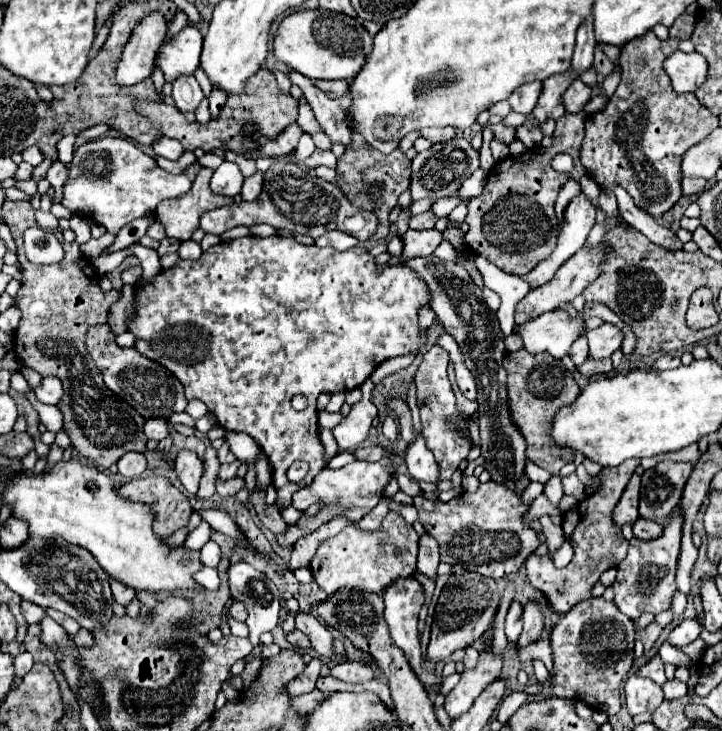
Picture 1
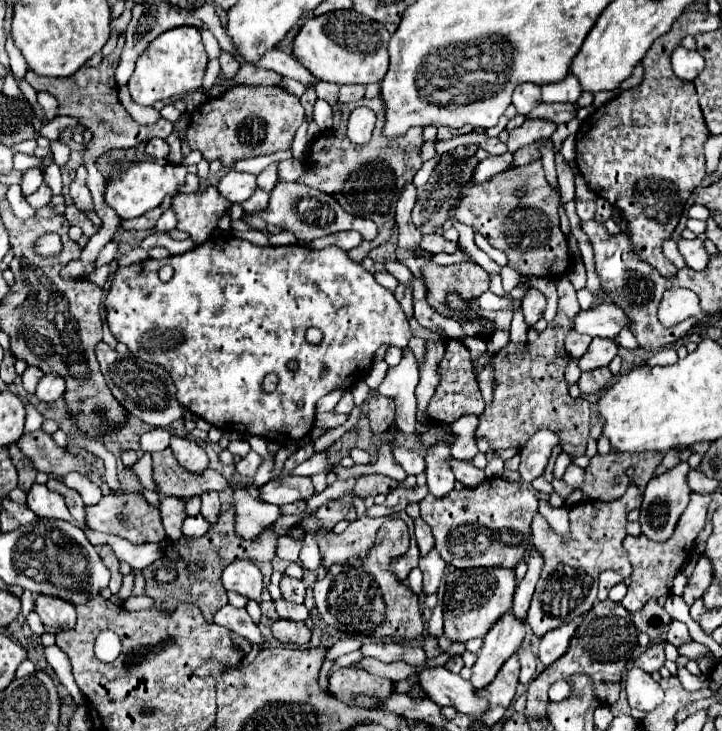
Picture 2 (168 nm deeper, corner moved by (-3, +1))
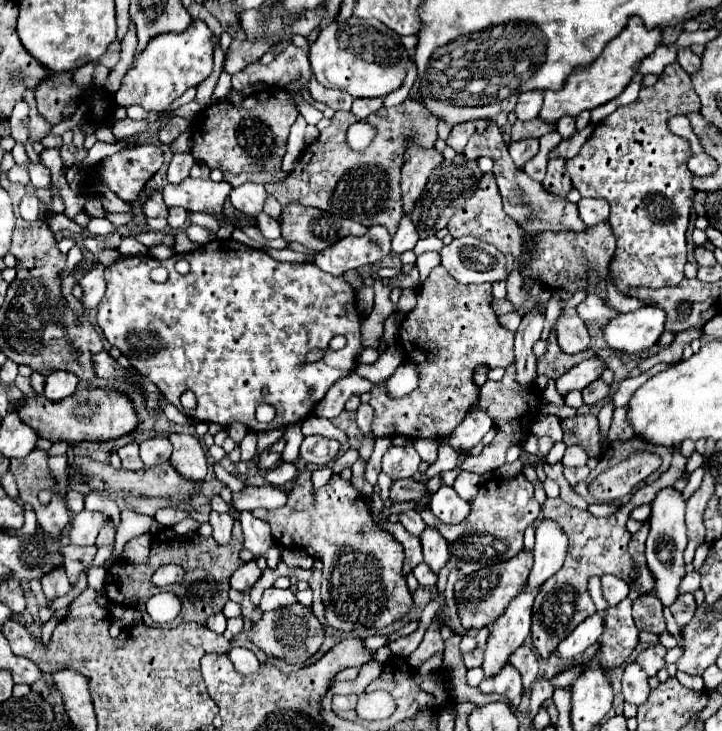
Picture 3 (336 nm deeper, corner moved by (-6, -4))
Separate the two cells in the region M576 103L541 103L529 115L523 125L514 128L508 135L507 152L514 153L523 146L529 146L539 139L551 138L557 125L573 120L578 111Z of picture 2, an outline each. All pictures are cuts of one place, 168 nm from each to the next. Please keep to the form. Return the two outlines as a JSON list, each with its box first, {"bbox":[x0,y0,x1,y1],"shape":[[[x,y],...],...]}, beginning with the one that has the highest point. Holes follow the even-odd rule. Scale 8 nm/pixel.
[{"bbox":[525,102,577,125],"shape":[[[569,102],[541,103],[532,112],[529,112],[529,115],[526,115],[525,118],[543,118],[544,121],[551,121],[561,125],[576,117],[577,106],[576,103]]]},{"bbox":[506,118,557,153],"shape":[[[525,118],[523,125],[510,131],[506,143],[507,152],[514,153],[523,146],[529,146],[539,139],[551,138],[557,125],[555,122],[544,121],[543,118]]]}]

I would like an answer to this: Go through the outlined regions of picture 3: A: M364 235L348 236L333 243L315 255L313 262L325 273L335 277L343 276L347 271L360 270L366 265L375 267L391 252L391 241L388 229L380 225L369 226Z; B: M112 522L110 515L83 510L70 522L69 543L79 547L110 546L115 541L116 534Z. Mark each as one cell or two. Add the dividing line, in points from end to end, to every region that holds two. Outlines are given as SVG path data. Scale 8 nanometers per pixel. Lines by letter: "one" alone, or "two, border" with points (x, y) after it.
A: one
B: two, border (103, 514), (104, 523), (95, 538), (95, 544)

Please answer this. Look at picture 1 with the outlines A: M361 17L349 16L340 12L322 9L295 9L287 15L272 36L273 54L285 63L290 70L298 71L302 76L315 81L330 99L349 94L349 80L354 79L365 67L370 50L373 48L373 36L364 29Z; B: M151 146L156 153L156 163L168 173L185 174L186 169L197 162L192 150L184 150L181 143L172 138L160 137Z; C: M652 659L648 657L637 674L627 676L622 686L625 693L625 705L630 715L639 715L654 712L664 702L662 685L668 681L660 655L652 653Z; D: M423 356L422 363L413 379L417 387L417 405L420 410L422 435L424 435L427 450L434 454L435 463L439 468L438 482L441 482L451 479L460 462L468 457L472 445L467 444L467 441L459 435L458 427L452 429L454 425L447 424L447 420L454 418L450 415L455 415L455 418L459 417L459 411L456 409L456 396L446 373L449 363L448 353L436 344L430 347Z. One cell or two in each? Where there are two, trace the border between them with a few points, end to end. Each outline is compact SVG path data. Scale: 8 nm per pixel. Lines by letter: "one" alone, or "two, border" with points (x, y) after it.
A: two, border (348, 80), (318, 79), (315, 82)
B: two, border (184, 150), (175, 160), (156, 156)
C: two, border (636, 674), (650, 678), (661, 686)
D: one

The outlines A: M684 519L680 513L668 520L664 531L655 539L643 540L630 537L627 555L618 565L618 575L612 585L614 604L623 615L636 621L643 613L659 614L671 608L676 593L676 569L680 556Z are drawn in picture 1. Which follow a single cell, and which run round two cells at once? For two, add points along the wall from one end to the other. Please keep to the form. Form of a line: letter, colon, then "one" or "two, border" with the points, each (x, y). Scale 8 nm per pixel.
A: one

